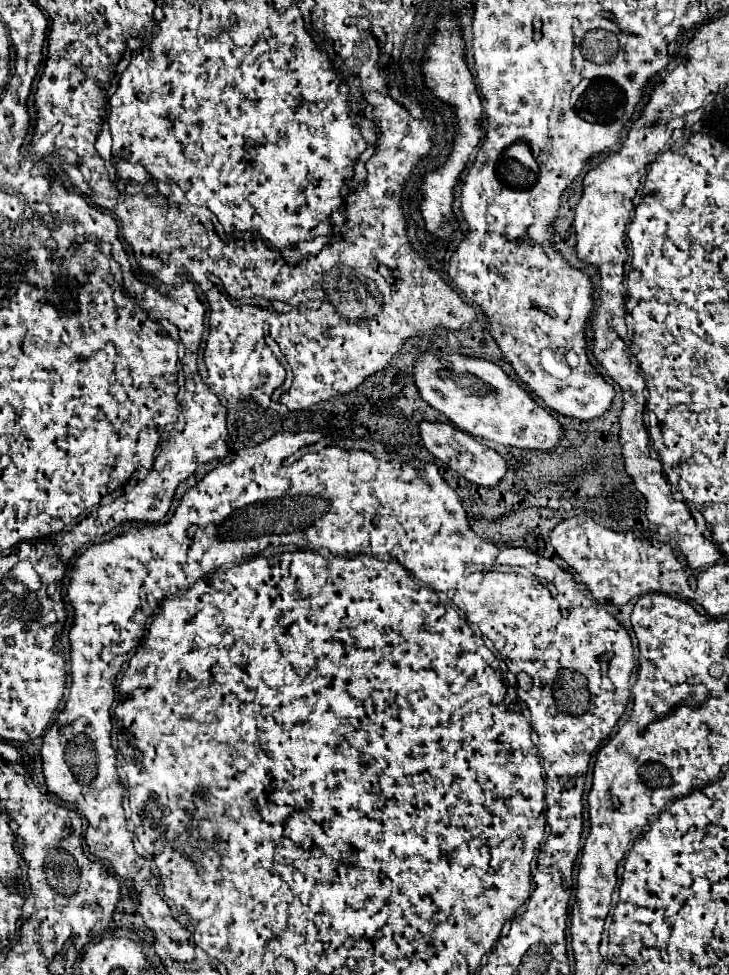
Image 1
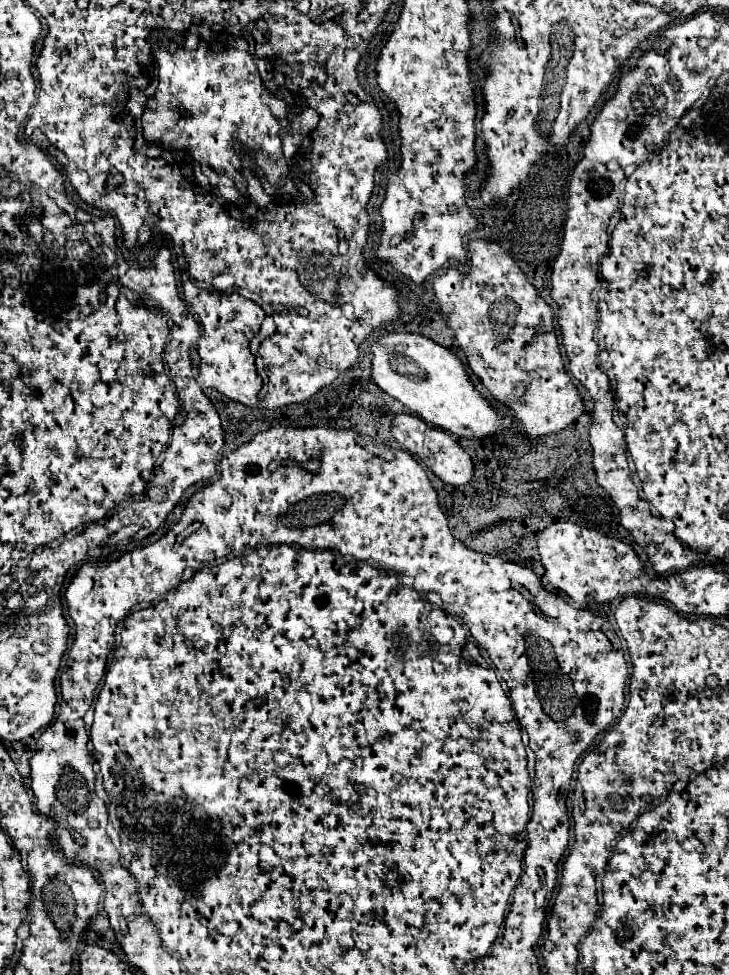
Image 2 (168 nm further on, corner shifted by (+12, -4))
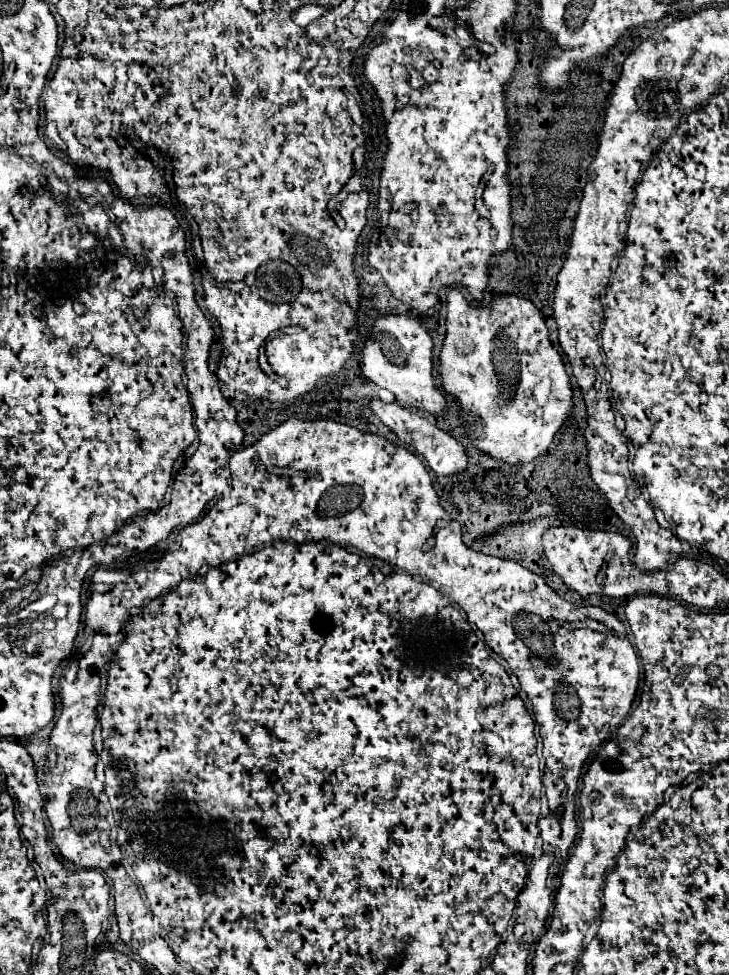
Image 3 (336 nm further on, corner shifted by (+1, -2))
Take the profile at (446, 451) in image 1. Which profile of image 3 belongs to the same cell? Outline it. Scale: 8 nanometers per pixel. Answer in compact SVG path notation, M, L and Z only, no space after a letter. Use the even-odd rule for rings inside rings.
M373 398L373 400L369 402L369 408L373 410L373 414L375 414L385 426L389 426L389 428L399 436L399 440L401 440L403 444L411 446L417 454L421 454L421 456L427 460L429 468L431 468L435 474L439 474L439 476L455 476L455 474L463 474L463 472L467 470L469 458L467 458L467 454L465 454L463 444L459 444L453 436L449 436L447 432L443 432L443 430L437 428L435 424L431 424L427 418L421 418L415 410L403 408L403 406L395 404L395 402L393 402L393 404L385 404L385 402L381 402L379 398Z

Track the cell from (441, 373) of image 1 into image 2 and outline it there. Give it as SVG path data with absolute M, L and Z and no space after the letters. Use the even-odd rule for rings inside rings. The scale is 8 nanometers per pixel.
M390 332L372 346L372 382L388 396L402 402L426 424L438 426L458 438L486 438L498 428L512 424L510 416L500 416L486 398L470 384L466 366L444 346L414 332Z

